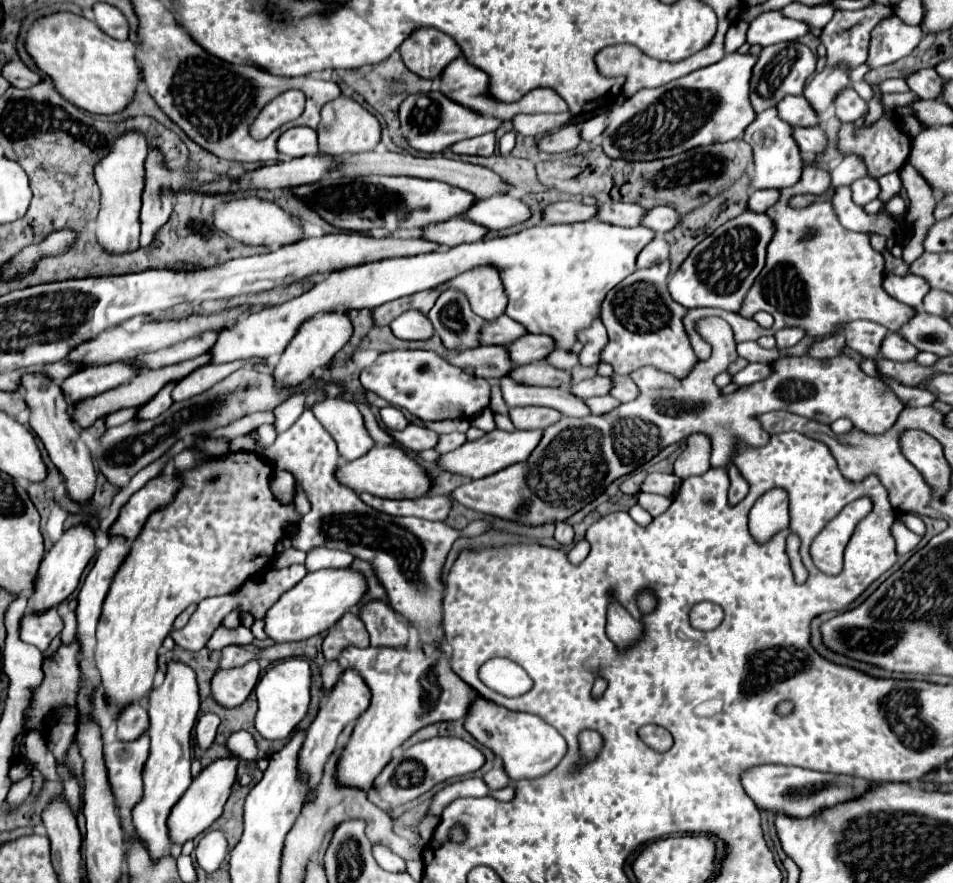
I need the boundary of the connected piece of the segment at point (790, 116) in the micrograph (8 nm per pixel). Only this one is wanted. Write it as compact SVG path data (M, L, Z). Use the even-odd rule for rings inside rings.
M786 95L776 105L776 111L792 127L814 127L814 125L818 125L818 115L814 113L814 109L808 105L808 101L802 95L800 97Z

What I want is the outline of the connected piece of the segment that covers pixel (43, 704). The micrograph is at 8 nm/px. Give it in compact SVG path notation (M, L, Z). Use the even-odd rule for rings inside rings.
M78 643L62 645L50 659L44 659L44 681L34 689L32 709L28 713L28 729L42 731L50 711L62 703L74 707L78 693Z

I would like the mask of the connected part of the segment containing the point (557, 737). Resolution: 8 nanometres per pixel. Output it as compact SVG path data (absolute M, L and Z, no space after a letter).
M478 697L470 707L464 727L478 743L490 747L502 757L504 769L512 781L544 777L544 773L552 771L568 751L564 737L542 719L528 713L508 711L506 707L500 707L482 697Z

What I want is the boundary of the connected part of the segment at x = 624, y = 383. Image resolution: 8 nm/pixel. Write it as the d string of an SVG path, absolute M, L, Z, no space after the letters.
M614 375L614 387L612 387L610 395L616 397L620 403L628 403L628 401L636 399L638 387L636 387L636 383L632 383L632 379L628 375L626 377Z

